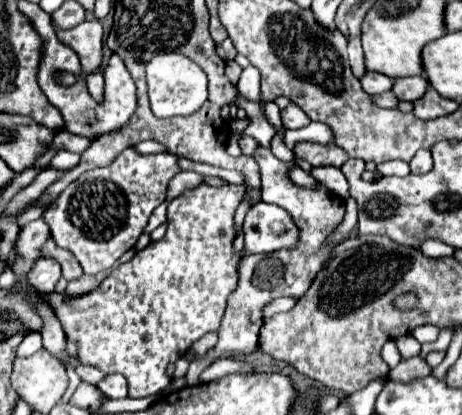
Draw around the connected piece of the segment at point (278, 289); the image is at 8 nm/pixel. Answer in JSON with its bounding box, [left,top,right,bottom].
[186,146,344,384]

